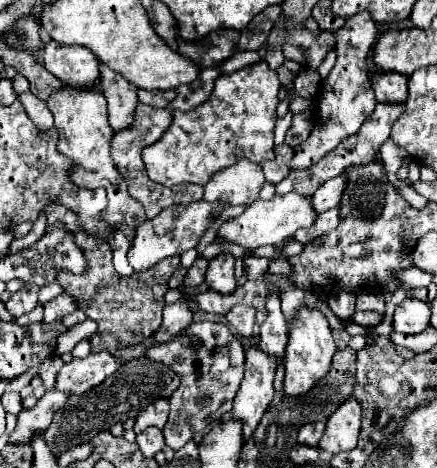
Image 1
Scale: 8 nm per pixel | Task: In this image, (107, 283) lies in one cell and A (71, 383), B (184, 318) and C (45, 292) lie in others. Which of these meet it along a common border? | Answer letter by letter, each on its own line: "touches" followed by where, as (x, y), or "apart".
A: touches (104, 350)
B: touches (161, 321)
C: touches (60, 285)

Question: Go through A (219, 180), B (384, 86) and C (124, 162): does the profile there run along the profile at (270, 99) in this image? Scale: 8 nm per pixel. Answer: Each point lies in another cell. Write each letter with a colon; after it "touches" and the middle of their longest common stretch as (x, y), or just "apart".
A: touches (230, 165)
B: apart
C: touches (152, 143)

